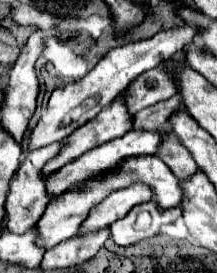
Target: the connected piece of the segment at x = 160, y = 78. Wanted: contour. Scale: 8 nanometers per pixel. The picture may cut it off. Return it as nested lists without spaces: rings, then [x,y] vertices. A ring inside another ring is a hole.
[[[158,66],[154,70],[144,72],[130,86],[130,112],[136,114],[142,108],[148,108],[150,104],[172,98],[178,92],[178,86],[170,72],[174,72],[170,66]]]

